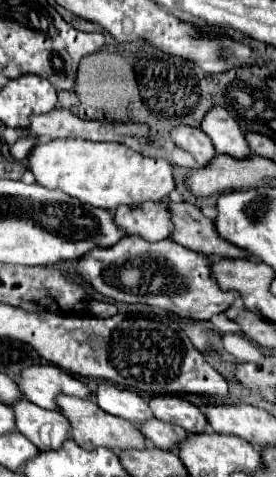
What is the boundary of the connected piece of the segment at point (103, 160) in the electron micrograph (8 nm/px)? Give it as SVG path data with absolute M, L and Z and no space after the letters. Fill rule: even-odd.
M53 139L39 143L29 155L29 169L35 173L39 185L47 189L59 189L67 195L81 199L93 207L115 211L119 205L141 205L145 201L163 201L175 189L173 167L165 159L145 157L143 153L121 143L95 143L89 139Z

